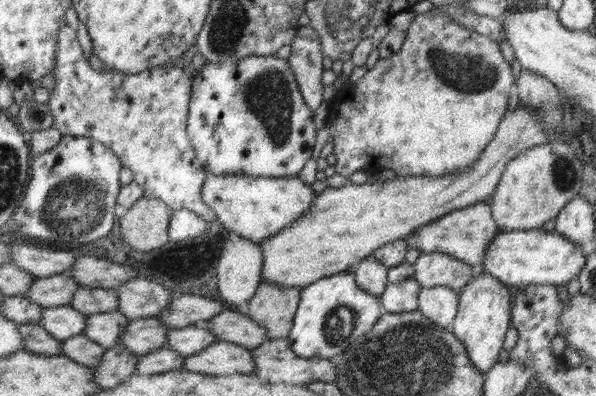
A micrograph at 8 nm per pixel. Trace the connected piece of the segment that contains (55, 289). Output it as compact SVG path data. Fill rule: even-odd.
M66 274L33 278L29 293L25 295L31 302L42 308L69 305L78 285Z

